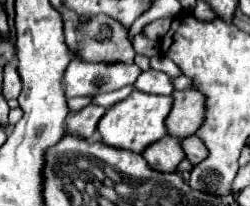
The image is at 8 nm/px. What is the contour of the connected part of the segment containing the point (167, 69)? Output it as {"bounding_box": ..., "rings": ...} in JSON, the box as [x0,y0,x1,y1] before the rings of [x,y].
{"bounding_box":[151,56,181,78],"rings":[[[153,56],[153,58],[151,58],[151,68],[161,70],[161,72],[165,72],[167,76],[173,76],[173,78],[181,76],[181,70],[179,70],[167,56]]]}

